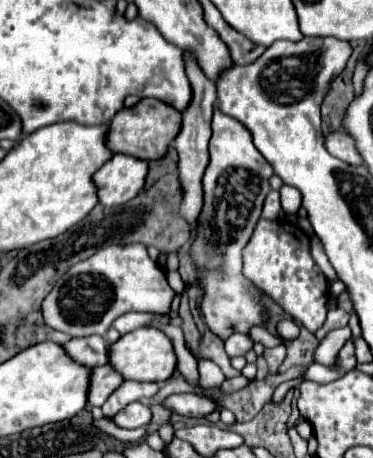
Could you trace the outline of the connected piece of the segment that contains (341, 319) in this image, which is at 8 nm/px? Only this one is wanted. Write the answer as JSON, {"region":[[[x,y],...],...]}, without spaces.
{"region":[[[328,311],[328,319],[326,319],[324,327],[316,331],[316,339],[322,339],[322,337],[324,337],[328,331],[332,331],[332,329],[346,327],[346,325],[348,325],[348,319],[350,319],[350,315],[348,315],[346,311]]]}

